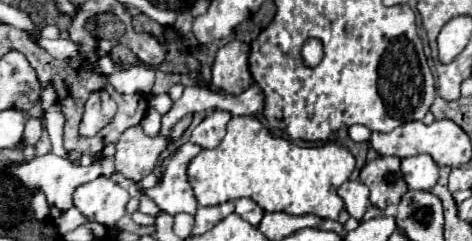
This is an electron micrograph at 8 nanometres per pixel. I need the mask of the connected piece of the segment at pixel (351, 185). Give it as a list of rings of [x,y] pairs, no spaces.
[[[348,180],[338,188],[338,196],[344,200],[348,214],[356,220],[362,220],[368,208],[368,188],[358,180]]]

